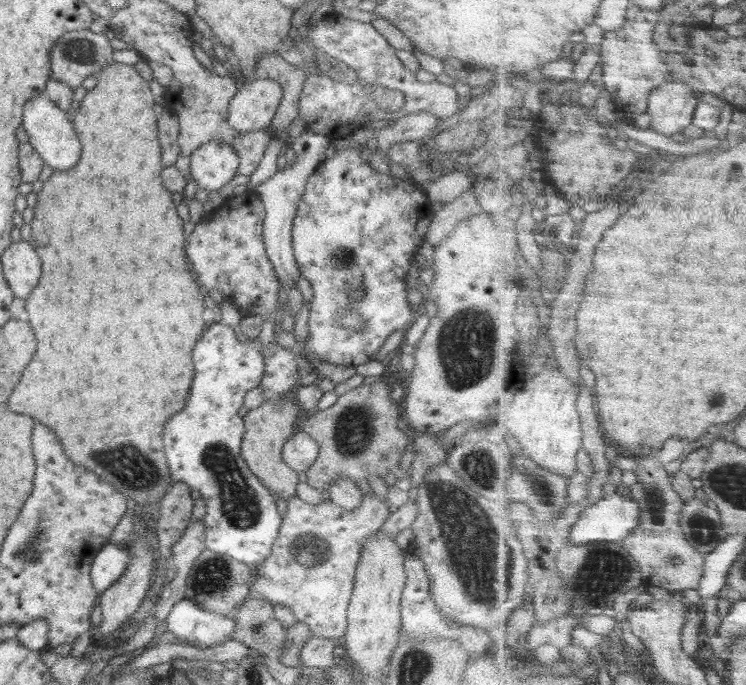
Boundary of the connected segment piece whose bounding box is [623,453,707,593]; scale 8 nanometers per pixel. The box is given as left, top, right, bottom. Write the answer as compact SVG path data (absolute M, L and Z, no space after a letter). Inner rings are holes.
M656 453L634 454L639 466L635 470L638 482L630 486L630 495L640 503L641 517L632 536L625 538L626 550L634 555L641 566L646 586L659 586L671 593L698 589L705 579L707 557L690 544L681 527L685 501L673 485L674 475L669 474L663 464L657 460Z

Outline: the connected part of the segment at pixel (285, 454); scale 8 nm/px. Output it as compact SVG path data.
M296 430L284 443L281 452L283 461L297 473L306 472L319 455L319 446L309 434Z

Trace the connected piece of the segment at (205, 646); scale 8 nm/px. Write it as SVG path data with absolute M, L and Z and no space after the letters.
M186 598L174 604L165 621L169 637L184 639L198 650L210 650L233 640L233 631L236 630L232 618L206 612Z

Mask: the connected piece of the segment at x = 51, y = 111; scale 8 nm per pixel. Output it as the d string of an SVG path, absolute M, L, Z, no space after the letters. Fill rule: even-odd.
M48 97L32 98L30 102L24 104L22 125L28 134L28 143L40 155L44 164L52 170L58 170L58 172L70 170L80 160L80 142L72 122L66 113L53 104Z

